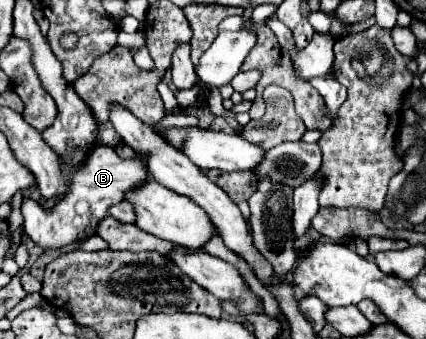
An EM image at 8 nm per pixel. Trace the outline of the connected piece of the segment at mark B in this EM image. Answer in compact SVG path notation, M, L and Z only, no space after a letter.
M95 147L87 157L85 165L73 171L71 193L67 199L59 201L51 211L45 211L39 203L31 199L23 199L23 229L33 243L37 243L43 251L69 247L89 235L95 235L97 225L109 217L109 207L117 205L125 199L127 191L133 191L147 183L151 177L147 169L147 161L143 153L135 153L131 159L121 159L111 147Z

